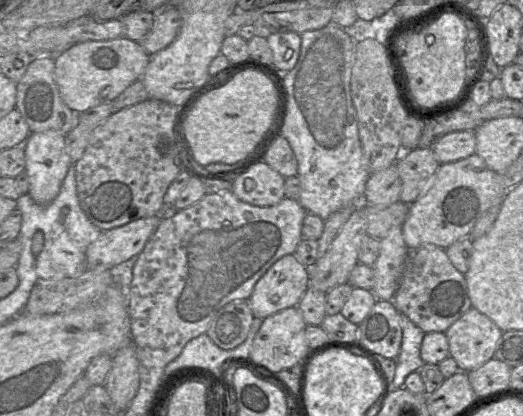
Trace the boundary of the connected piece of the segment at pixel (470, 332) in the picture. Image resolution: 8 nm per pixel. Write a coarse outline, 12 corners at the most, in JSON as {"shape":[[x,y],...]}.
{"shape":[[471,307],[445,332],[471,372],[494,358],[503,331]]}

